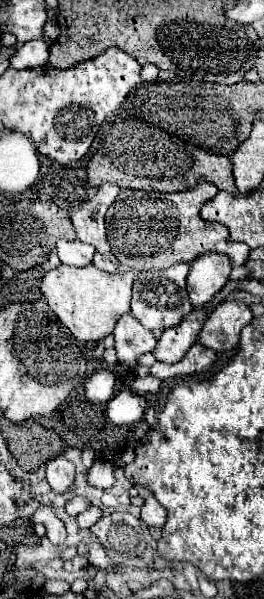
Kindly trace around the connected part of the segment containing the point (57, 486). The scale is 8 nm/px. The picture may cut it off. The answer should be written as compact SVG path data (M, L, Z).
M57 456L53 460L47 462L47 482L51 486L53 492L57 494L63 494L63 492L69 492L75 484L75 466L65 460L63 456Z

